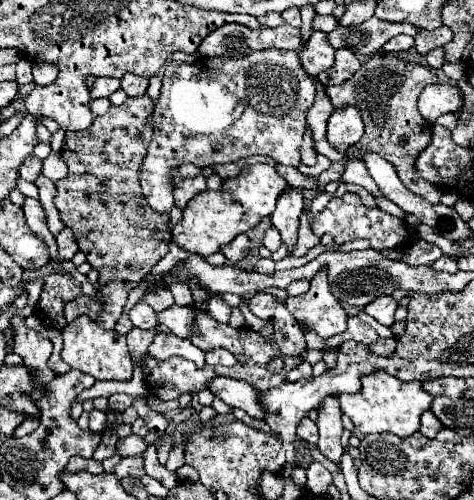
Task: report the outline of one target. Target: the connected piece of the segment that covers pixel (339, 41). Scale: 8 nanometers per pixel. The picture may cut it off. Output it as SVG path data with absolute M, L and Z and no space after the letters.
M370 17L368 21L356 27L342 27L342 25L336 27L332 33L328 33L328 41L332 43L334 49L348 47L356 55L374 55L382 49L382 45L388 39L400 33L414 37L418 33L418 27L410 23L388 23L388 21Z

